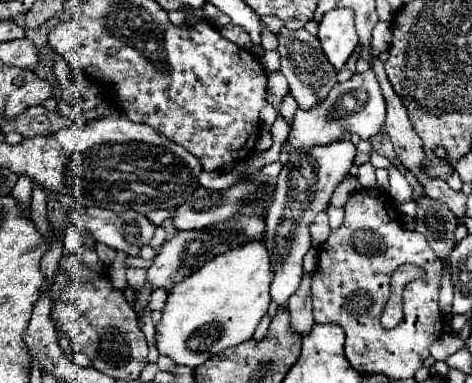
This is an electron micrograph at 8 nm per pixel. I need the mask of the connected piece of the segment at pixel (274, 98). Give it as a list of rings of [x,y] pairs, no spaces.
[[[269,73],[267,77],[269,85],[267,85],[267,101],[273,107],[279,107],[281,99],[289,93],[289,87],[285,87],[285,77],[281,73]]]

